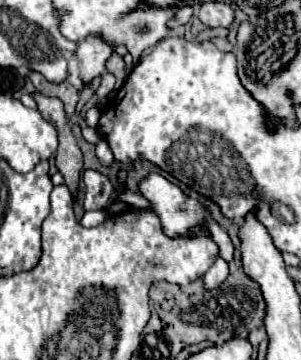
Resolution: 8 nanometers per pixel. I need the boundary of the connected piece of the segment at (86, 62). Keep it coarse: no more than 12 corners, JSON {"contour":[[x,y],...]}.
{"contour":[[97,35],[77,45],[81,81],[103,75],[111,47]]}

